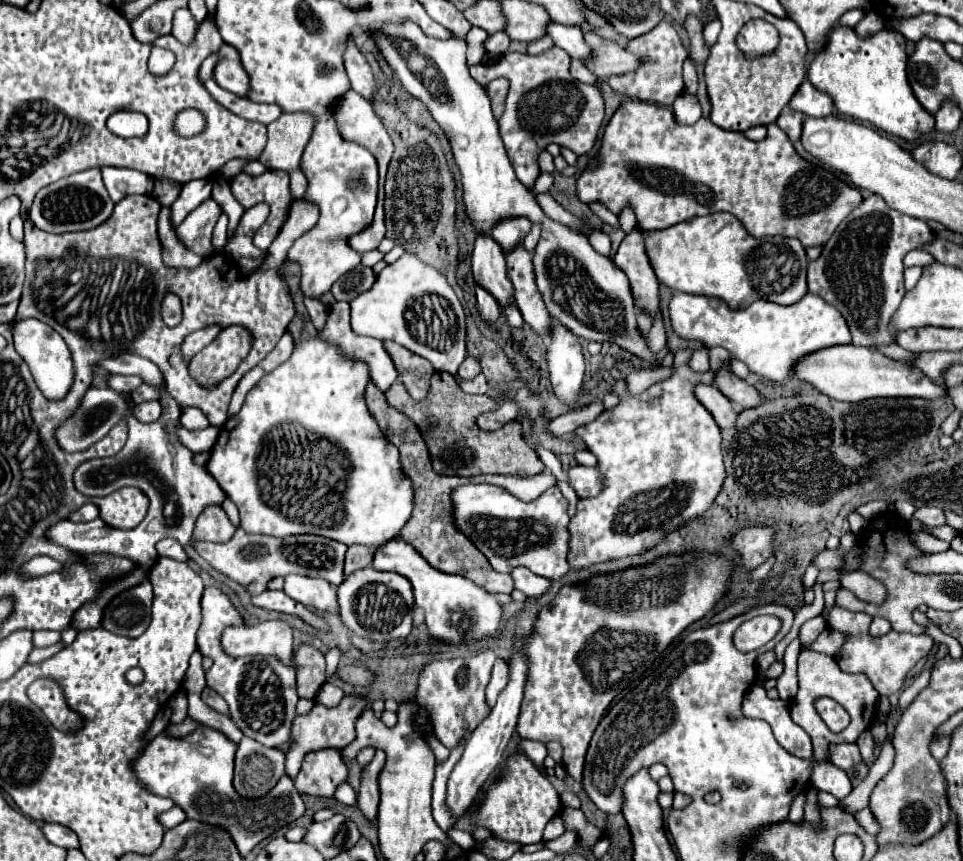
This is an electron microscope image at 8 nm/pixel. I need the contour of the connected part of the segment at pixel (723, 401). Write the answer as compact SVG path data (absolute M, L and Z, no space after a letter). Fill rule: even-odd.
M705 383L695 385L695 397L713 415L719 427L735 425L737 411L733 411L731 401L715 385L705 385Z

